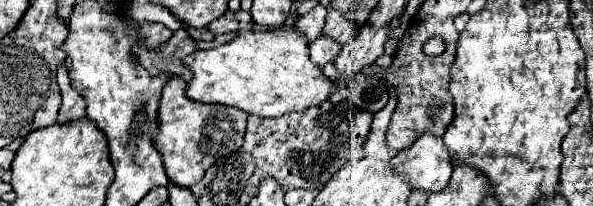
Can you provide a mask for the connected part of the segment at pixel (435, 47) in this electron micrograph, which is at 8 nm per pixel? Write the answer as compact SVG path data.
M431 37L431 39L429 39L427 43L425 43L423 51L425 51L427 55L441 55L441 53L445 51L445 45L443 45L443 39L441 39L441 37Z

